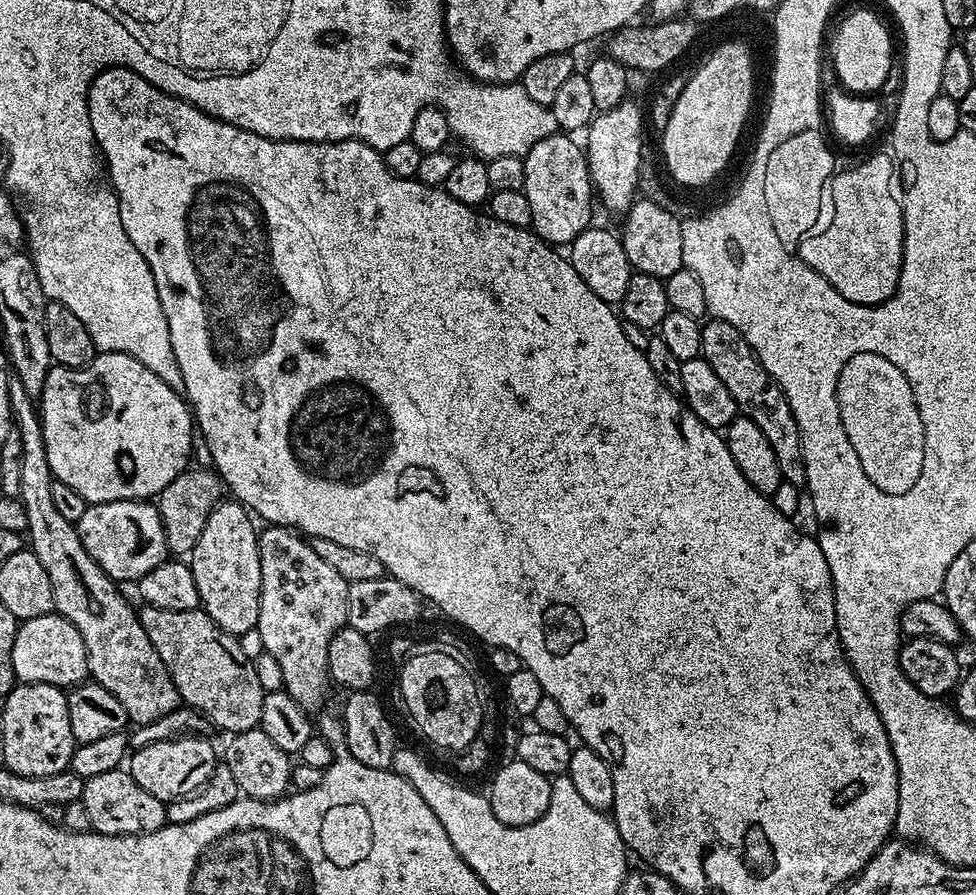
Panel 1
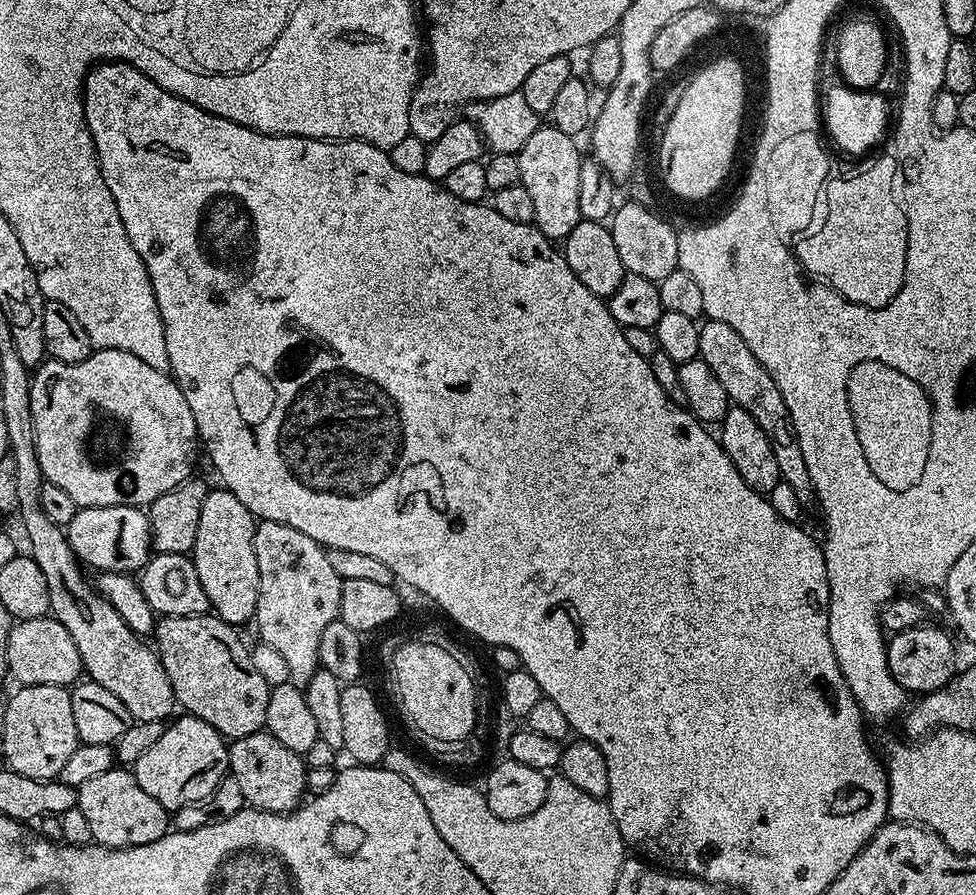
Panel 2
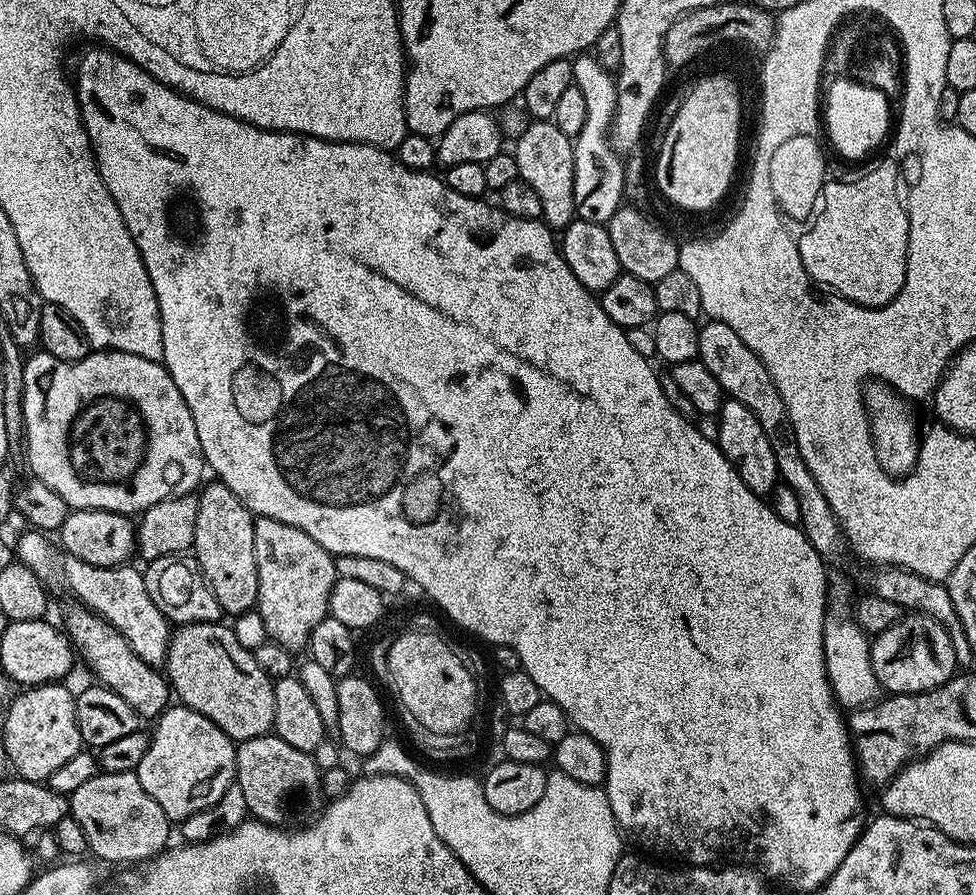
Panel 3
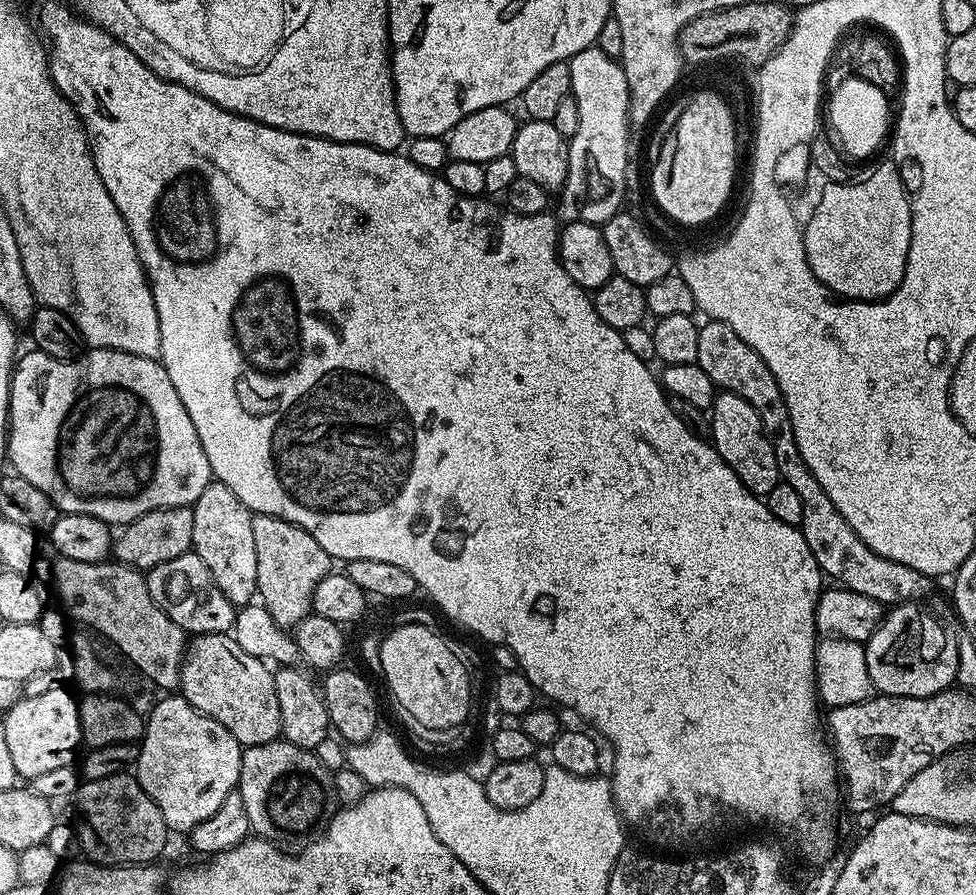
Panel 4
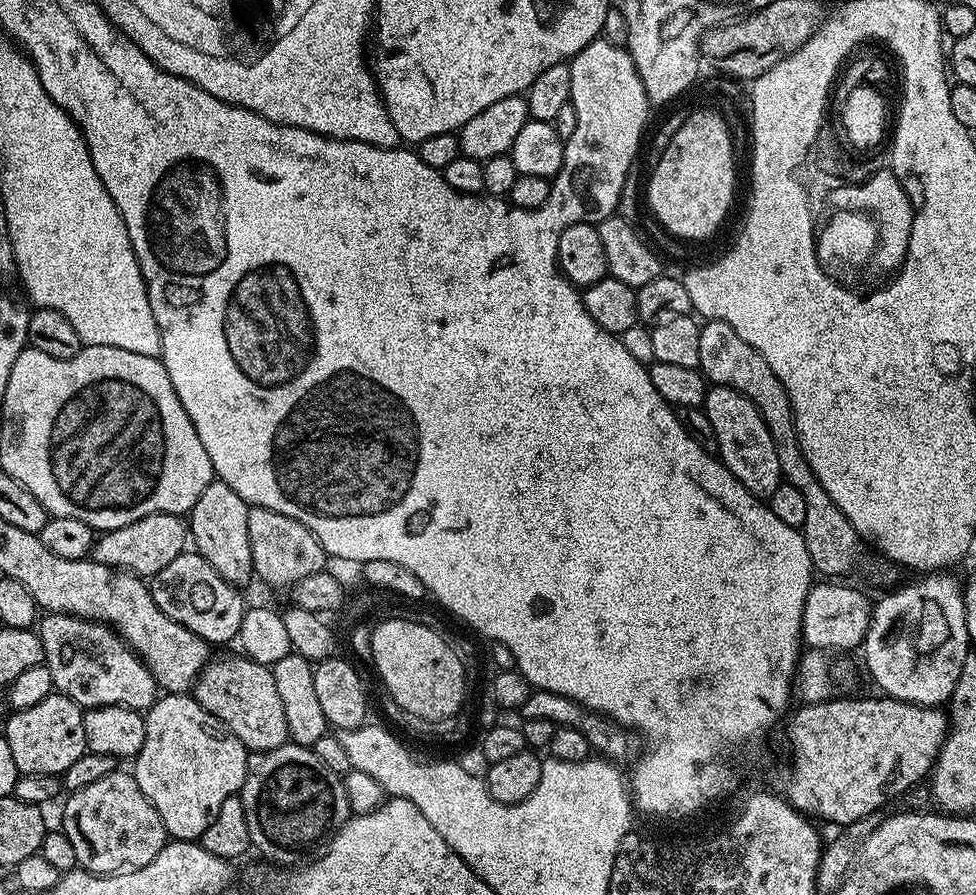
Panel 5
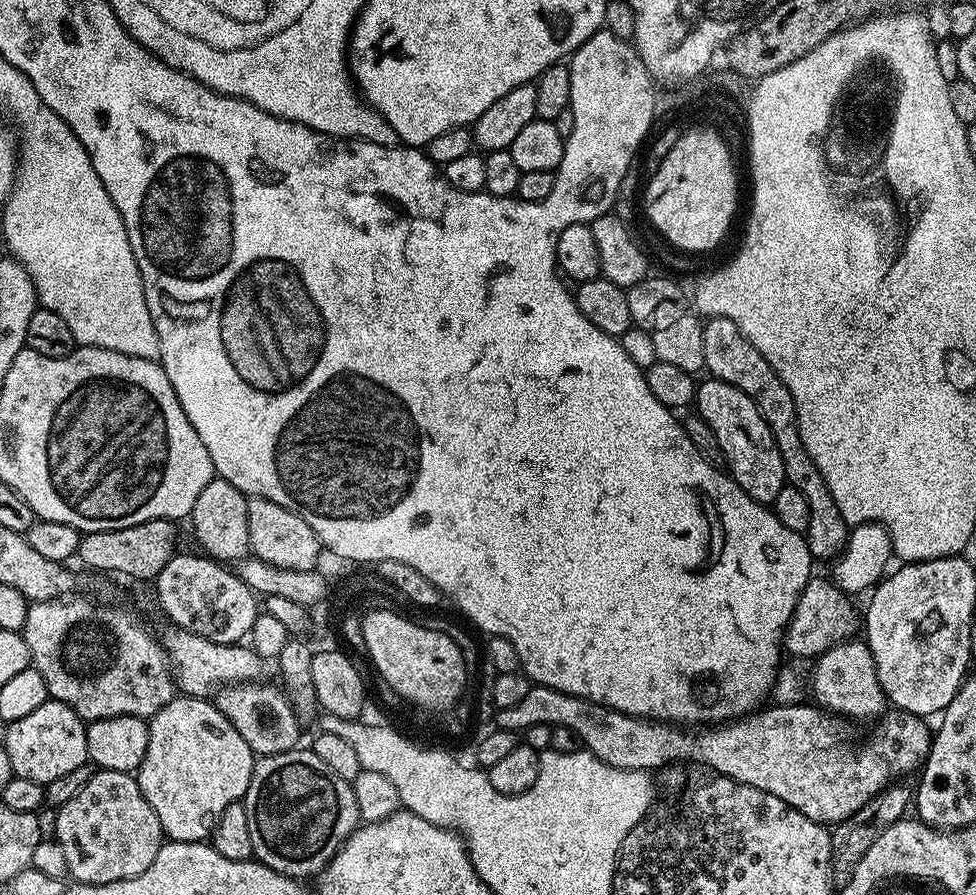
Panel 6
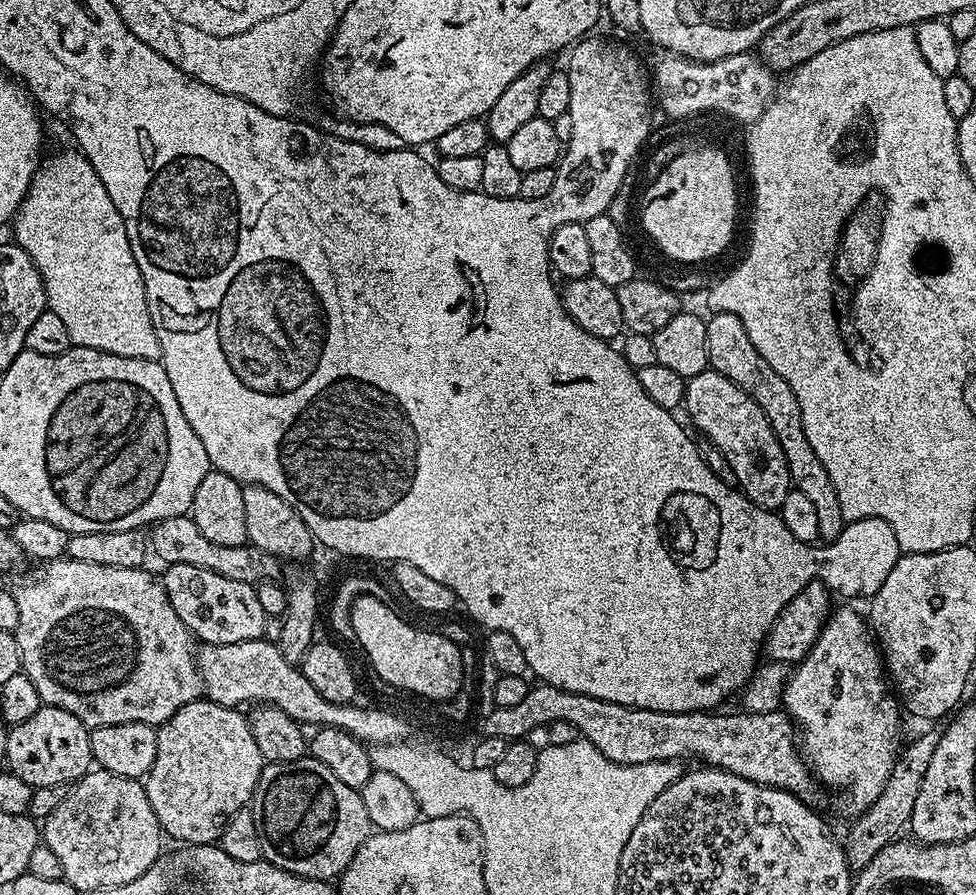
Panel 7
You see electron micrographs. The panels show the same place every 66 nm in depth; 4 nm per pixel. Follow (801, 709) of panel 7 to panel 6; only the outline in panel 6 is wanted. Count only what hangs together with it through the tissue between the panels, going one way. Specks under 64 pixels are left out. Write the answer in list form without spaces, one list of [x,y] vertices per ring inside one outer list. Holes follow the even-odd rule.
[[[853,638],[851,640],[843,640],[842,643],[834,645],[832,648],[827,648],[820,656],[815,657],[814,663],[811,665],[812,668],[812,688],[810,684],[810,692],[816,695],[815,703],[819,707],[835,714],[837,717],[843,718],[843,716],[849,716],[852,720],[872,720],[875,721],[877,718],[885,715],[886,712],[886,697],[882,686],[878,682],[878,670],[874,666],[874,654],[870,654],[867,643],[863,639]]]

